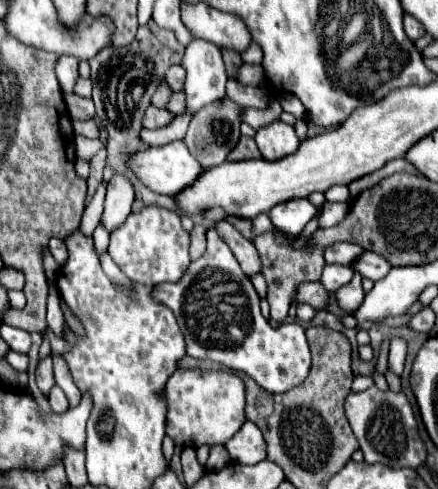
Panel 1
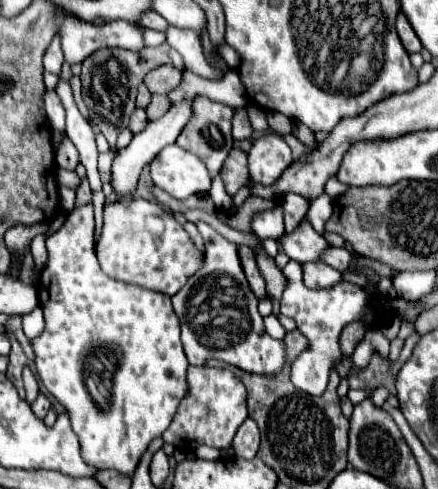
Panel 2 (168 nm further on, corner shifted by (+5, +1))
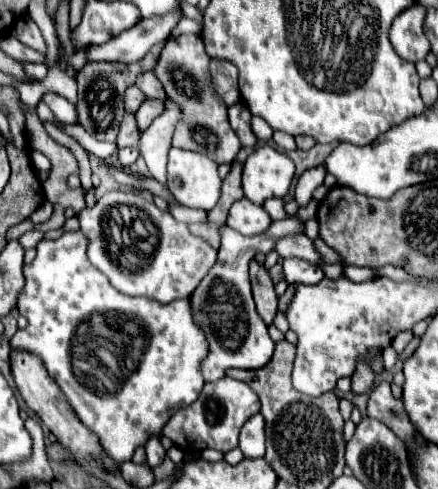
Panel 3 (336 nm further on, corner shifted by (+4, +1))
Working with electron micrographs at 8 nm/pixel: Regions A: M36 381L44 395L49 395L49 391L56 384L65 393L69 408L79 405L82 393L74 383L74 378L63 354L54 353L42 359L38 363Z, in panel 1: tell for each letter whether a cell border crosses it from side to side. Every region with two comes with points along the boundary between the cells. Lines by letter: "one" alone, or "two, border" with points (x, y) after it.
A: two, border (51, 355), (52, 374), (55, 383)

